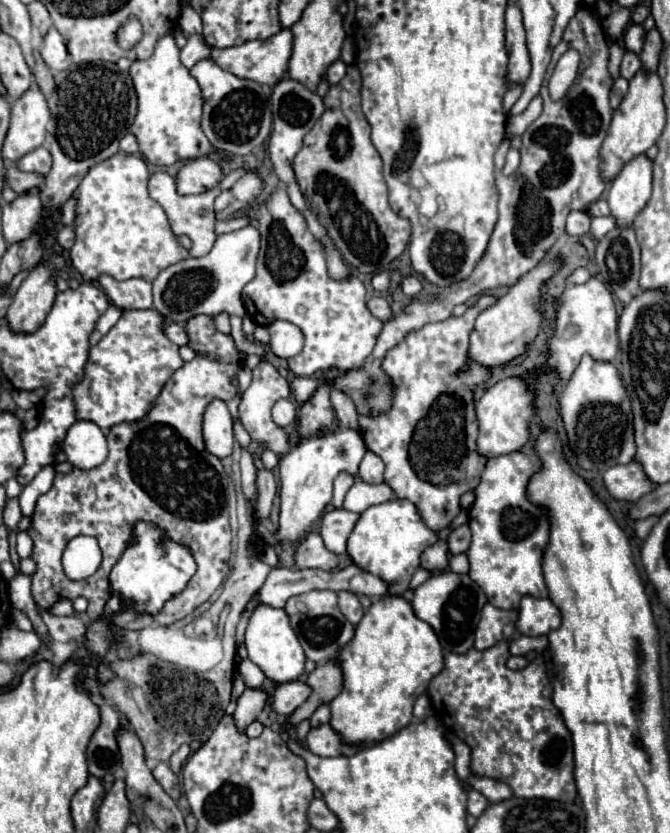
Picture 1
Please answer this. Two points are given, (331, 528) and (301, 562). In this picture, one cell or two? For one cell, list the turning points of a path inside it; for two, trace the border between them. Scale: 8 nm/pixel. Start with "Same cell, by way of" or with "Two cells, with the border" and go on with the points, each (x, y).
Two cells, with the border (317, 529), (320, 532), (320, 535), (322, 536), (326, 549), (341, 557)

